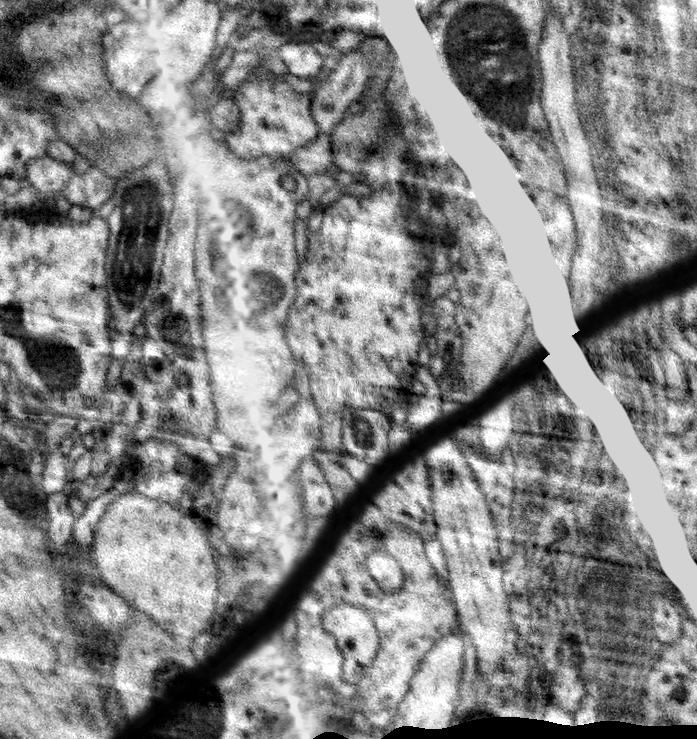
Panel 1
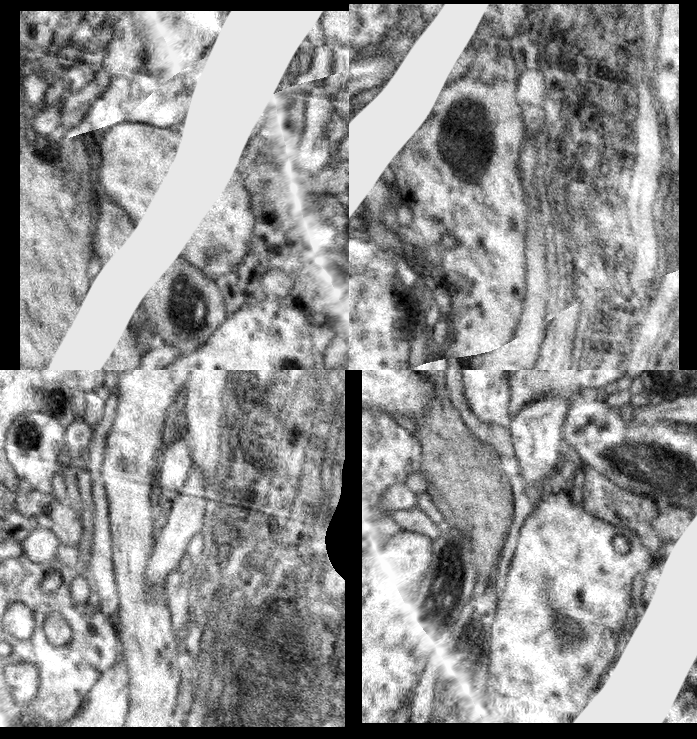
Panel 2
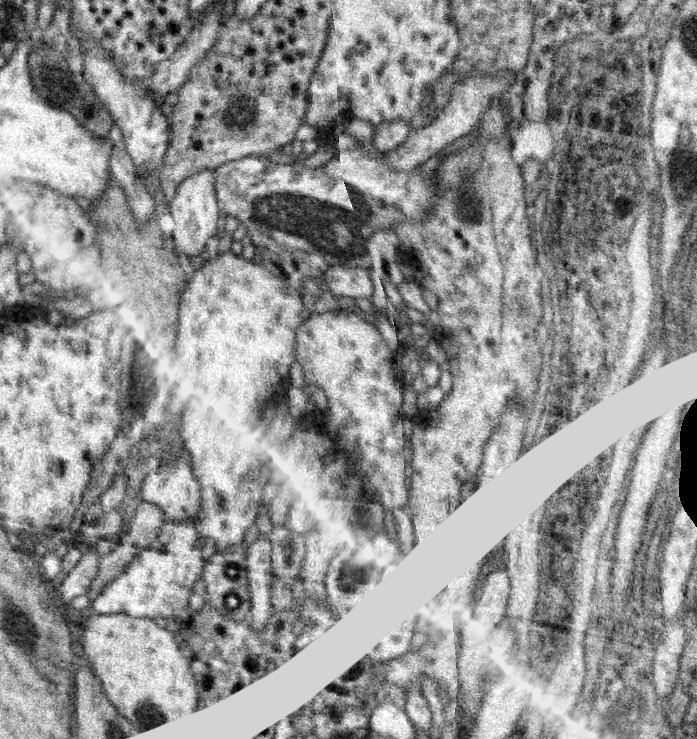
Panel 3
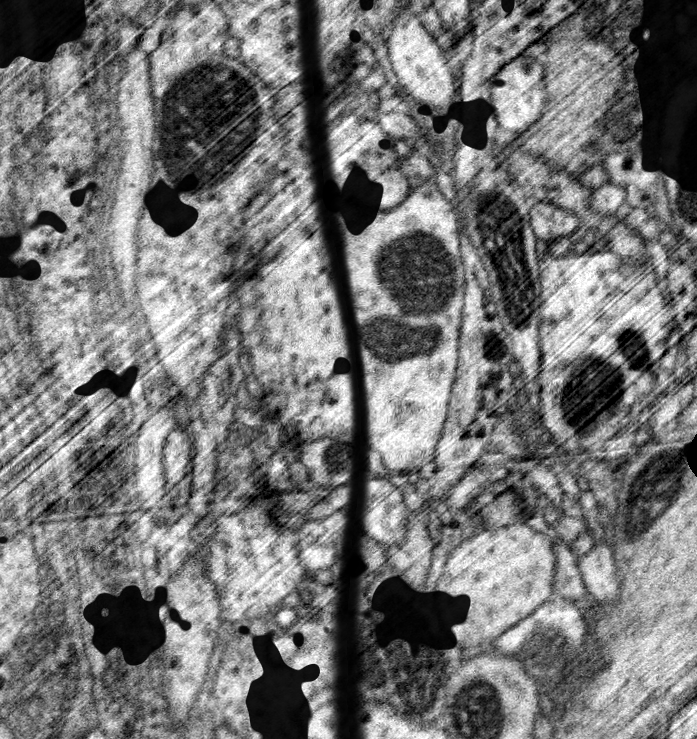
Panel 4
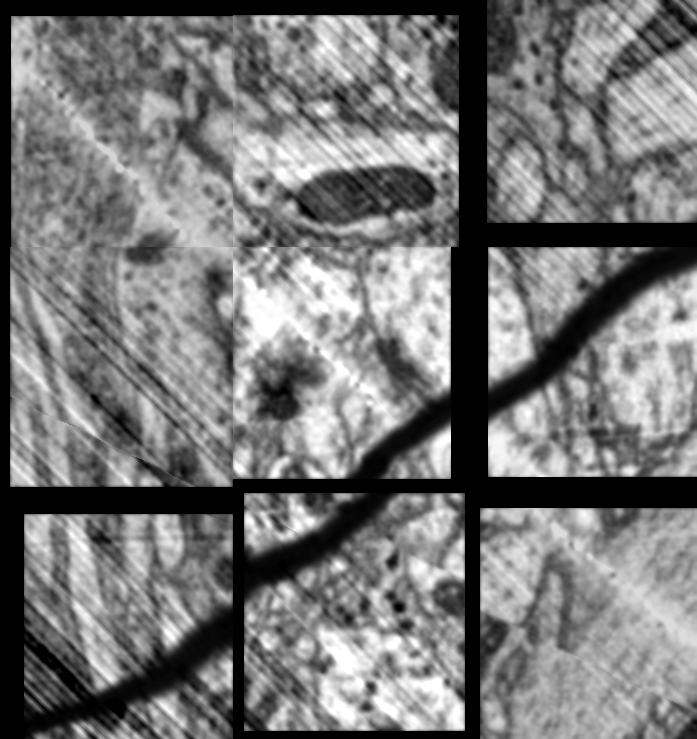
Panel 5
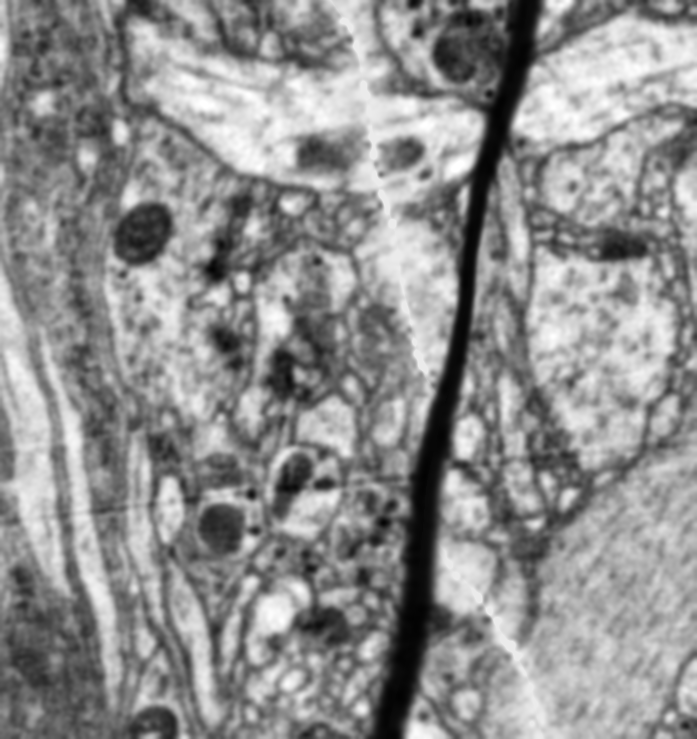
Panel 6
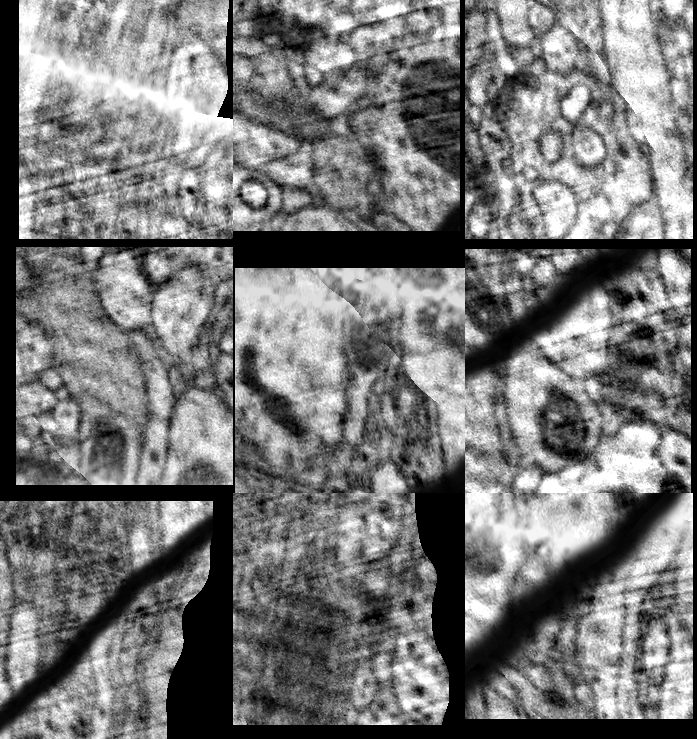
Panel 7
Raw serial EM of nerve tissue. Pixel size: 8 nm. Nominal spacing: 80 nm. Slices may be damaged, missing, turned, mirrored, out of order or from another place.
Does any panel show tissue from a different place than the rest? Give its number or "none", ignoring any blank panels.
none

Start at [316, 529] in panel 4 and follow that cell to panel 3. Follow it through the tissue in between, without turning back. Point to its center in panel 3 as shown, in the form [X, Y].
[390, 721]

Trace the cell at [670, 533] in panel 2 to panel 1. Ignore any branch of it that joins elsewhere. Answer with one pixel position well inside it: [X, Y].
[315, 158]

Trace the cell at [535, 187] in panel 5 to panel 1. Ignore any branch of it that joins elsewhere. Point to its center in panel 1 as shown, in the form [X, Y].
[183, 47]

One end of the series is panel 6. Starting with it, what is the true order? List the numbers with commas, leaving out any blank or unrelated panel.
6, 5, 3, 2, 7, 1, 4

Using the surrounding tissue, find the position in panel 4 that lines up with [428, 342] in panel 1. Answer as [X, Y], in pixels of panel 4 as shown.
[248, 376]

